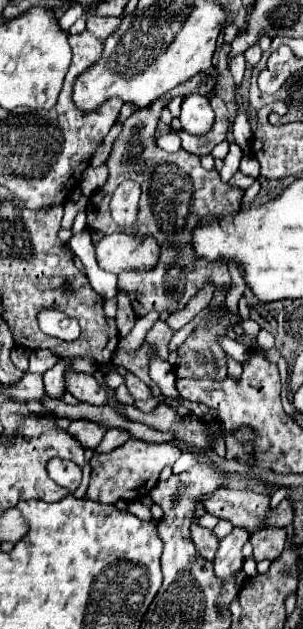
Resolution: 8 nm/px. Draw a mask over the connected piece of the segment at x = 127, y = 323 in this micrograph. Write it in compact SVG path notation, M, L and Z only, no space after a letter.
M123 291L117 294L117 330L120 338L126 337L136 322L136 315L130 305L129 297Z

